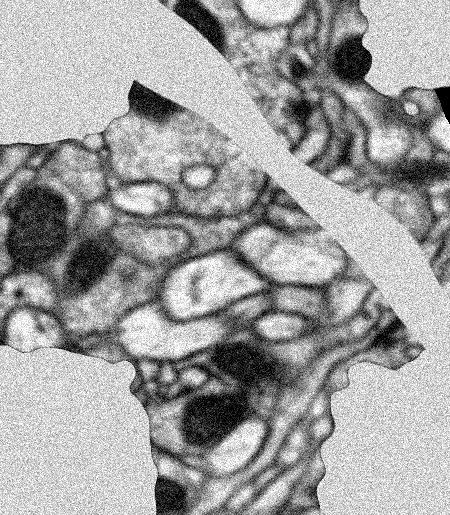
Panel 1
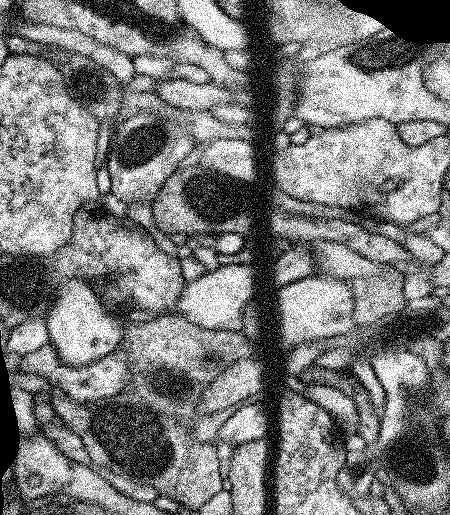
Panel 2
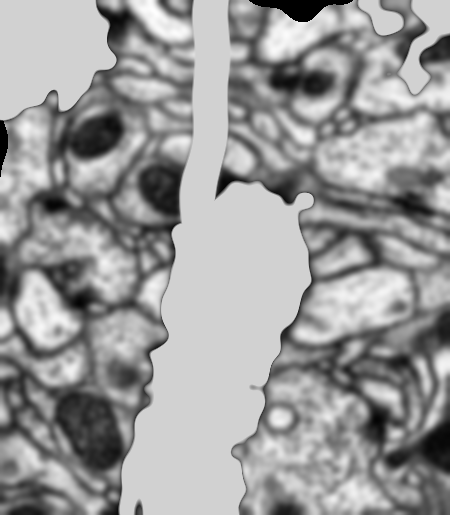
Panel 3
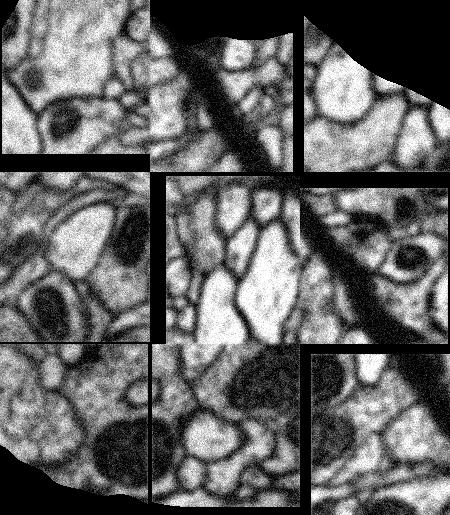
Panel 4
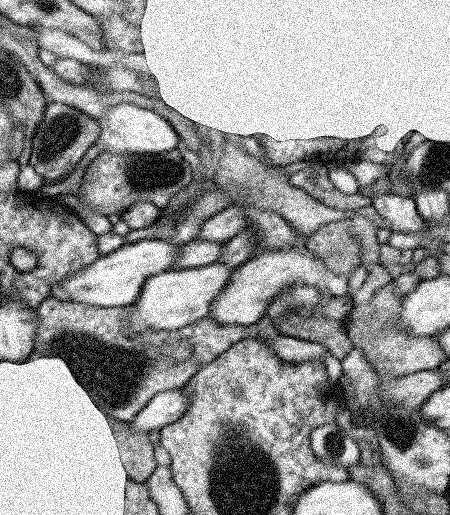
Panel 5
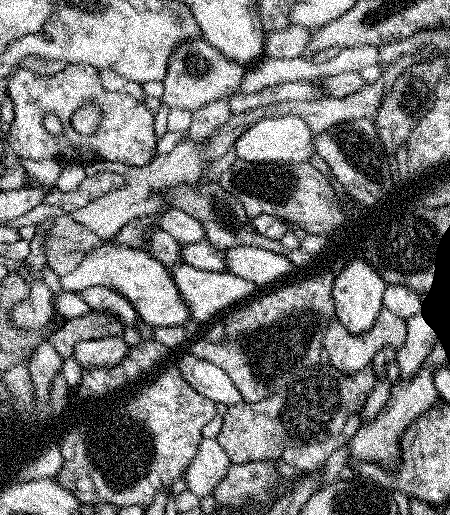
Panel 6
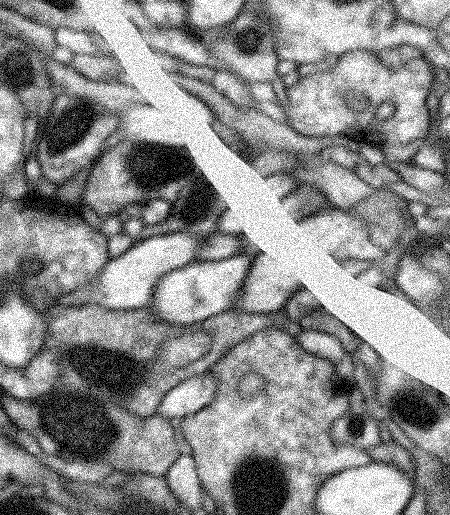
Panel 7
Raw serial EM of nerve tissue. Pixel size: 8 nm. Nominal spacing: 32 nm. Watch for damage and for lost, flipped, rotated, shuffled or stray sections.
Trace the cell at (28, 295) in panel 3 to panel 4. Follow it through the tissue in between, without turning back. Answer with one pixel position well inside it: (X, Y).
(207, 436)

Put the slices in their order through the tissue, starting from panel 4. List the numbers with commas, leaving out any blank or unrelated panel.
4, 5, 6, 7, 1, 2, 3

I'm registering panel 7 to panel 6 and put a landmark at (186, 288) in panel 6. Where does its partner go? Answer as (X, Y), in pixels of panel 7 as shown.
(232, 279)

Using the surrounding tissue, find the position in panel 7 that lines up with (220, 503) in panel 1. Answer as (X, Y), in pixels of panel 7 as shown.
(120, 86)

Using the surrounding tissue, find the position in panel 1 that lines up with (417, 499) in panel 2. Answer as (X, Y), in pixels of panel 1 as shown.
(345, 27)

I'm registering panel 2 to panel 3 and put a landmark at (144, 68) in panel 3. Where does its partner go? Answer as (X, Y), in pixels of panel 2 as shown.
(199, 75)

